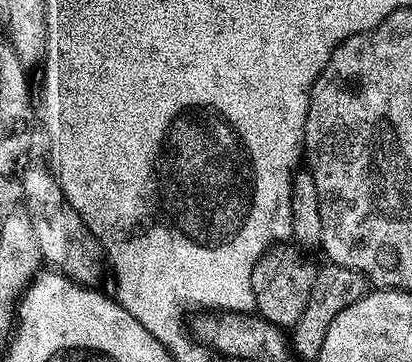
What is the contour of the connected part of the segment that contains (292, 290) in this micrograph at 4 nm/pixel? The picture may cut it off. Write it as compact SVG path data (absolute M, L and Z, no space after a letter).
M273 244L264 251L264 255L254 264L252 287L256 310L261 318L273 322L281 328L296 325L298 316L302 316L302 308L306 308L306 300L310 300L310 292L314 288L314 280L318 269L317 263L310 262L296 244Z

